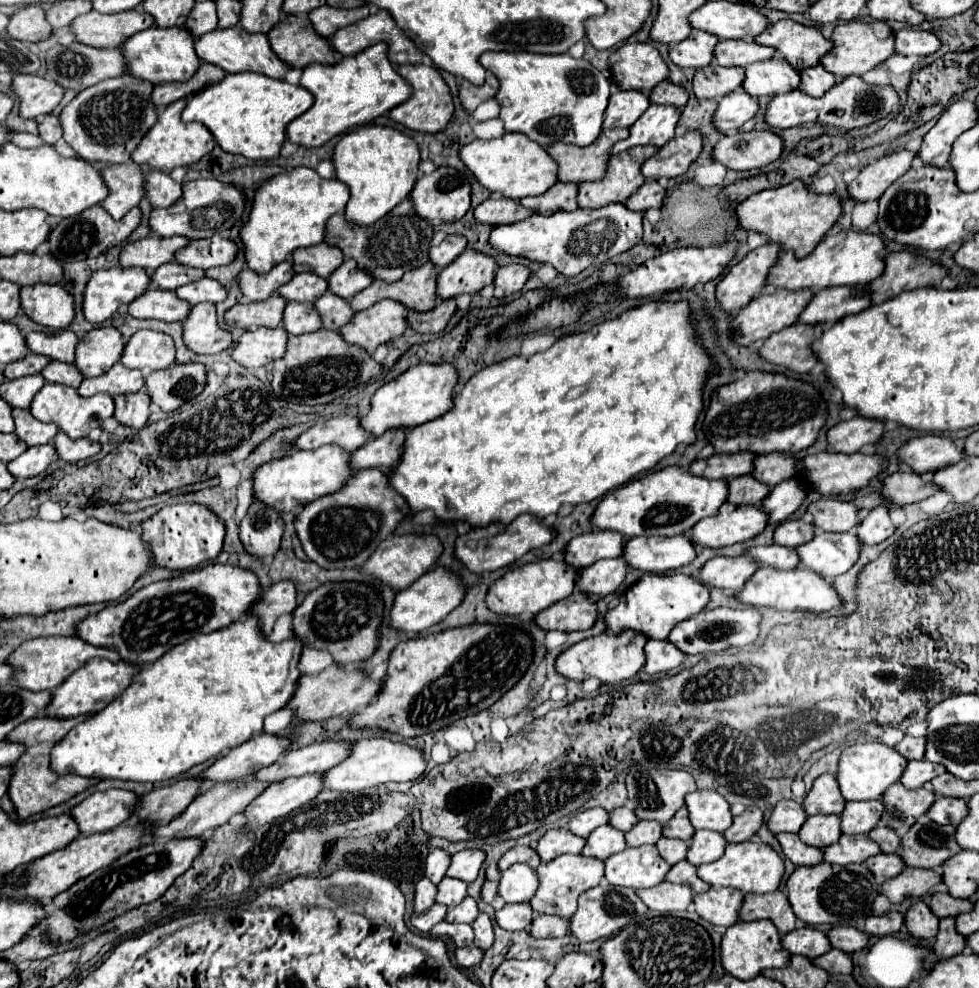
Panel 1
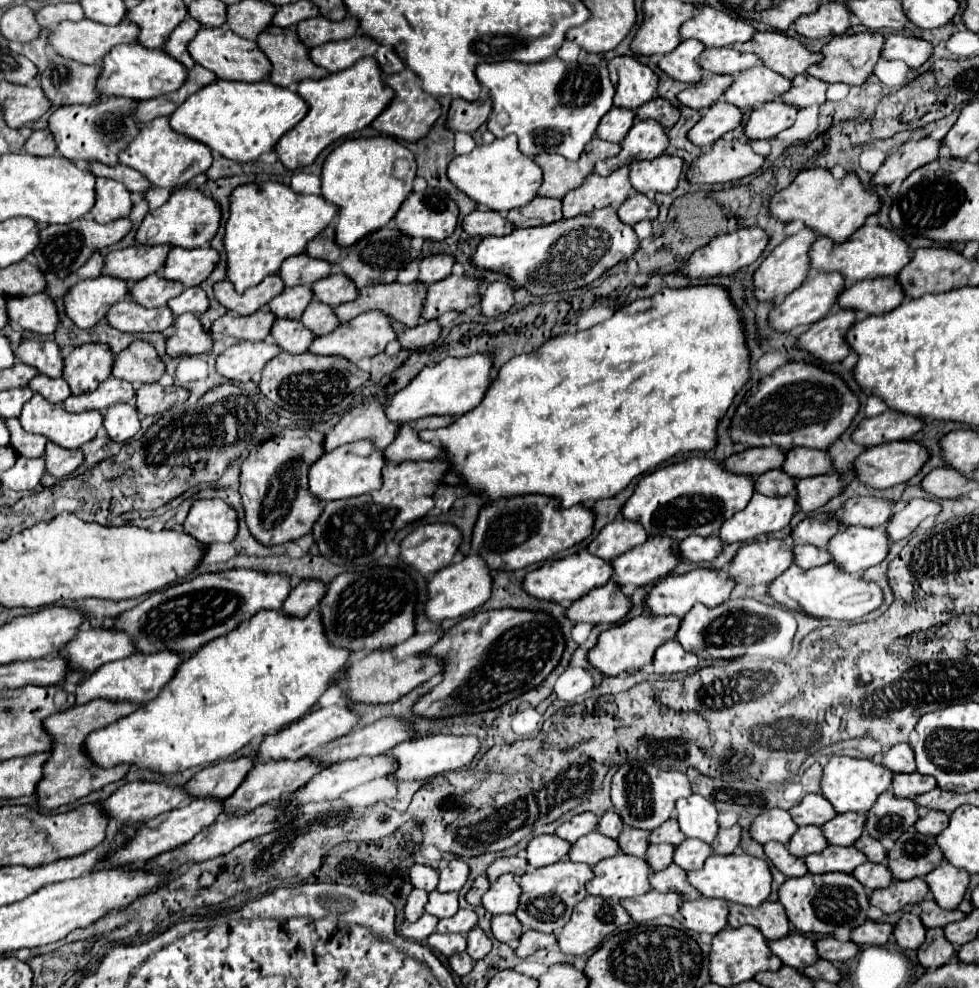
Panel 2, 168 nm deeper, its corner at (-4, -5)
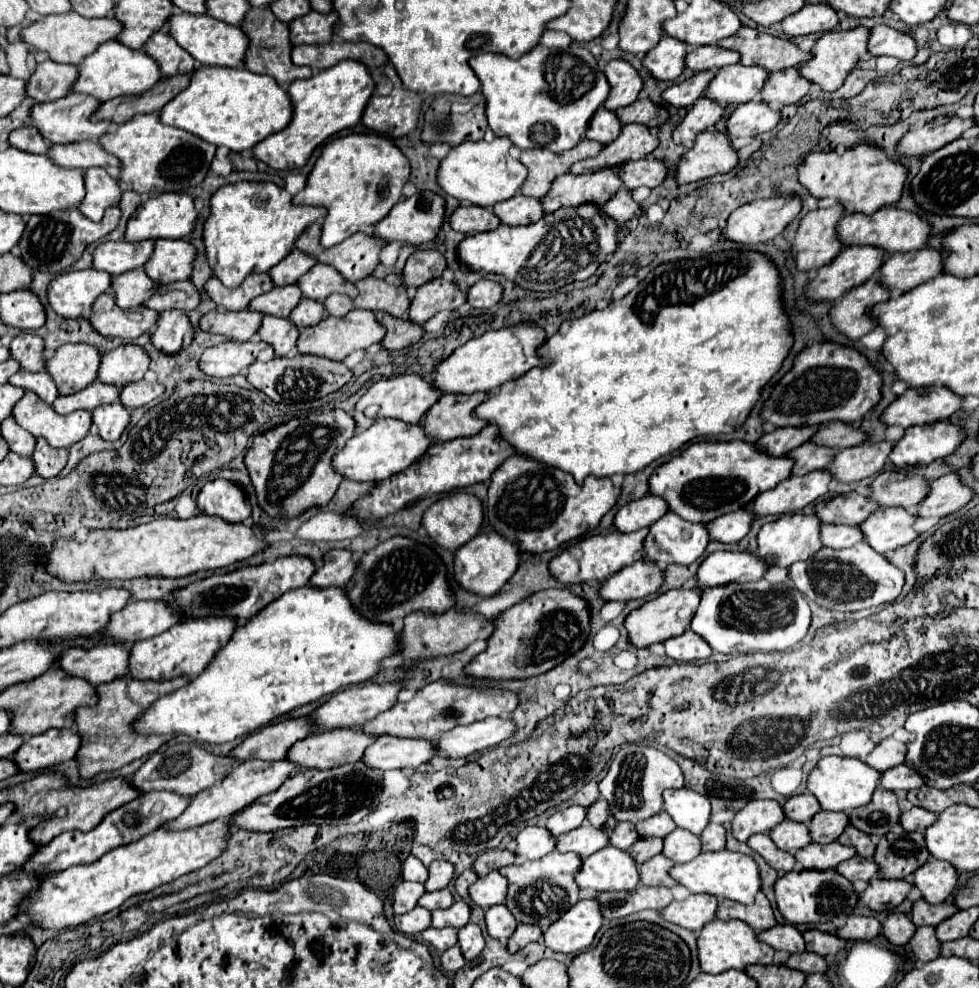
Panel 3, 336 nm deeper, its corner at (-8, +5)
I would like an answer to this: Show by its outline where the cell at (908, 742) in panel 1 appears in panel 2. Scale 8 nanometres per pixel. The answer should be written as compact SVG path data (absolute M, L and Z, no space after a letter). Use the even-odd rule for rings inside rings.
M901 742L901 744L893 746L893 748L889 748L883 754L881 764L887 766L889 770L893 770L895 774L899 774L899 772L915 772L917 770L915 752L913 752L911 744L907 744L907 742Z

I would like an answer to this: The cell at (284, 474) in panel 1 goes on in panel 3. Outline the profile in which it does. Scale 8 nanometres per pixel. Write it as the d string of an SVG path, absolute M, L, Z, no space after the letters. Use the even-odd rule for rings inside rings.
M376 405L366 408L365 415L373 419L373 426L361 434L353 436L347 442L347 446L343 448L343 452L339 452L333 460L335 470L349 480L357 480L357 482L387 480L389 476L399 474L407 466L415 464L415 460L419 460L419 456L423 456L435 444L427 436L427 432L423 430L421 424L407 424L407 422L397 420L397 418L379 418L377 412Z

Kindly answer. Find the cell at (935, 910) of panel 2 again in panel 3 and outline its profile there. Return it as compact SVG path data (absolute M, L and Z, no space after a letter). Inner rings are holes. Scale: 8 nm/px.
M917 900L911 910L911 920L915 926L937 926L939 922L953 916L957 908L953 904L927 904L925 900Z

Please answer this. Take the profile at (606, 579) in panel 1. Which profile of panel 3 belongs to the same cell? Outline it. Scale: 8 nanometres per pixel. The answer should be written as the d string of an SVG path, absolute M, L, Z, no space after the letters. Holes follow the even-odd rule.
M667 512L645 538L645 560L665 564L691 564L709 544L709 530L703 522L687 522L675 512Z

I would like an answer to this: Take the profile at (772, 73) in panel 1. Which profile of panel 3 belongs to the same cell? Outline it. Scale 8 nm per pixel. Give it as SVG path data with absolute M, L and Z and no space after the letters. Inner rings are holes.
M723 66L709 82L705 96L721 106L737 106L743 102L751 102L759 98L759 88L763 88L763 80L767 80L767 76L767 70L755 66Z

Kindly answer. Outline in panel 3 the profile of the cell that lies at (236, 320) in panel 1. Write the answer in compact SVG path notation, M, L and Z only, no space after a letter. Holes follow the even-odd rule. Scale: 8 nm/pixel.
M213 310L201 316L199 328L203 332L211 334L223 334L229 340L247 342L255 338L255 332L259 330L263 314L251 312L251 310L239 310L239 312L225 312L225 310Z

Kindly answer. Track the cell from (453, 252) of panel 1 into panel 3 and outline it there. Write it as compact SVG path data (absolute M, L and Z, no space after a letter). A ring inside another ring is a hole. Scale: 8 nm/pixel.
M415 250L403 268L403 286L419 288L439 278L445 266L445 256L437 250Z

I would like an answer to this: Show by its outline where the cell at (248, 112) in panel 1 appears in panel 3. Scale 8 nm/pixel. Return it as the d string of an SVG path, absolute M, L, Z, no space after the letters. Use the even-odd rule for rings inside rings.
M199 66L193 70L189 86L163 106L159 120L187 130L209 144L243 152L265 140L269 134L283 130L289 124L291 114L287 92L269 76L253 74L247 68Z

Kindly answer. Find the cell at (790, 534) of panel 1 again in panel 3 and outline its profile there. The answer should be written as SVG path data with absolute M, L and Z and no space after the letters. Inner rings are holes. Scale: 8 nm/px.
M857 492L829 496L817 502L817 516L821 522L827 524L863 524L867 516L871 516L879 504L871 498L865 498Z

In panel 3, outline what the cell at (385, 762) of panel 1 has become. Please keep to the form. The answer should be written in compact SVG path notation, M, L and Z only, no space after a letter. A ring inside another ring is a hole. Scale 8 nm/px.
M509 716L453 728L451 732L445 732L441 740L437 740L439 754L447 758L467 758L475 752L489 750L507 738L513 738L515 732L517 724Z

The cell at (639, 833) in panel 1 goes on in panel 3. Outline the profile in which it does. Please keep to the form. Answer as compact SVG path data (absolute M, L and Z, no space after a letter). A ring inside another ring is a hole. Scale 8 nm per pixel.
M617 822L615 830L609 834L609 844L619 850L629 850L639 836L635 836L635 824L631 822Z

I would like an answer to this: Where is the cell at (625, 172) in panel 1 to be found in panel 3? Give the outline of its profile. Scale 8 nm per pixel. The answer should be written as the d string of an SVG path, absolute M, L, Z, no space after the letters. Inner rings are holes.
M613 168L589 172L589 174L563 174L551 182L549 192L539 198L545 214L555 212L563 206L581 206L581 204L605 204L621 188L619 176Z

